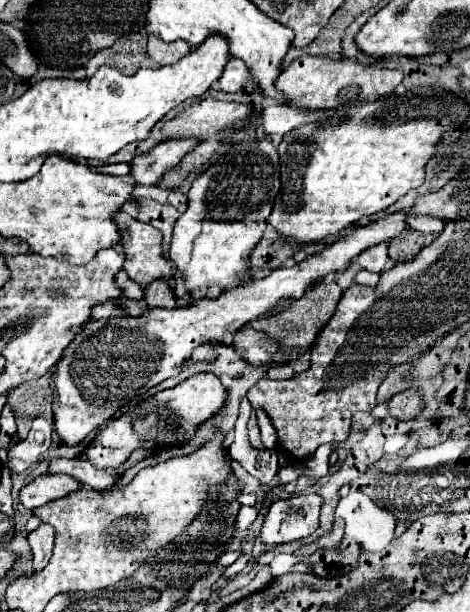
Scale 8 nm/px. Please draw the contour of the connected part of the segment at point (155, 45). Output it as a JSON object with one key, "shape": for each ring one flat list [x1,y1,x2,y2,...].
{"shape":[[148,36,148,56,160,64,176,64,180,58,184,58,192,48,184,42,184,40,176,40,176,42,164,42,160,36]]}

